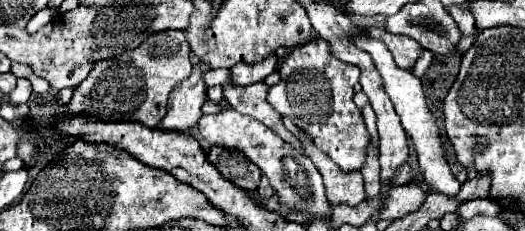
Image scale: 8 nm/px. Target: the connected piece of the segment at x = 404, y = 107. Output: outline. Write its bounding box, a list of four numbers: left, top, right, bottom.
[351,32,459,194]

